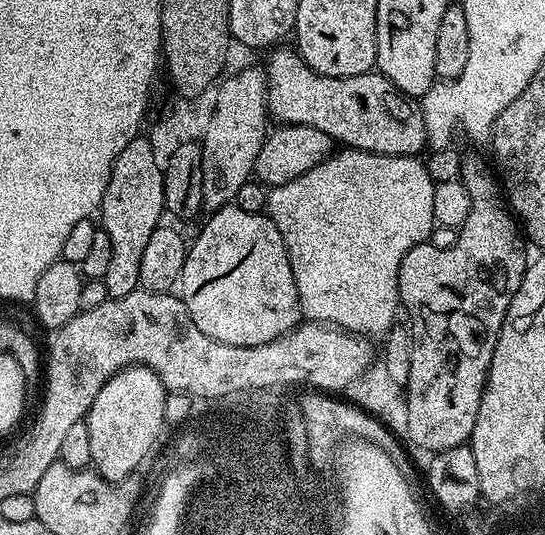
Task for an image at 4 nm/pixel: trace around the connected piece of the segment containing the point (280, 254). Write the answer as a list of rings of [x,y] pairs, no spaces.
[[[233,203],[205,219],[198,238],[189,242],[180,278],[180,296],[188,315],[192,315],[192,323],[196,323],[204,335],[225,345],[240,347],[263,345],[290,332],[300,321],[298,292],[286,244],[273,219],[266,213],[244,211]]]

